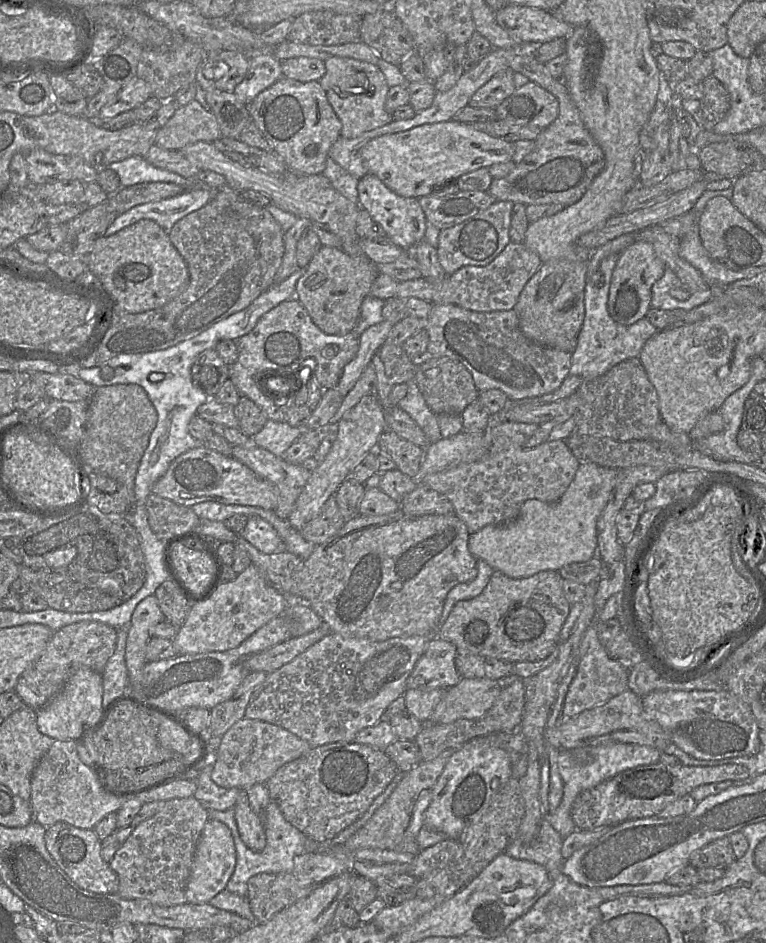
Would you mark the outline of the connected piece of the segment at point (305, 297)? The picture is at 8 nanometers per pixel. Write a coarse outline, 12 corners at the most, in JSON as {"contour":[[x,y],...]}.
{"contour":[[322,246],[295,298],[323,332],[354,331],[379,275]]}

